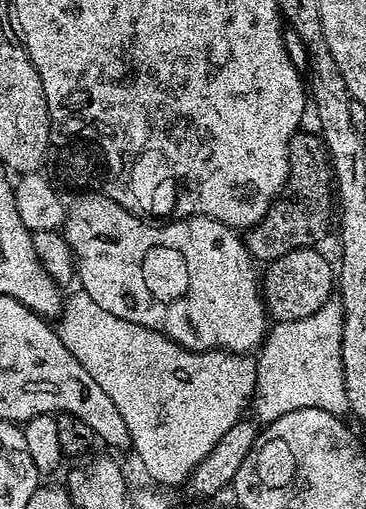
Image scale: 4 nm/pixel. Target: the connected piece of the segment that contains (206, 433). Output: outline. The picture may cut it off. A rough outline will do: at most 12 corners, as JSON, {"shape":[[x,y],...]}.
{"shape":[[85,291],[54,323],[169,489],[245,414],[255,362]]}

